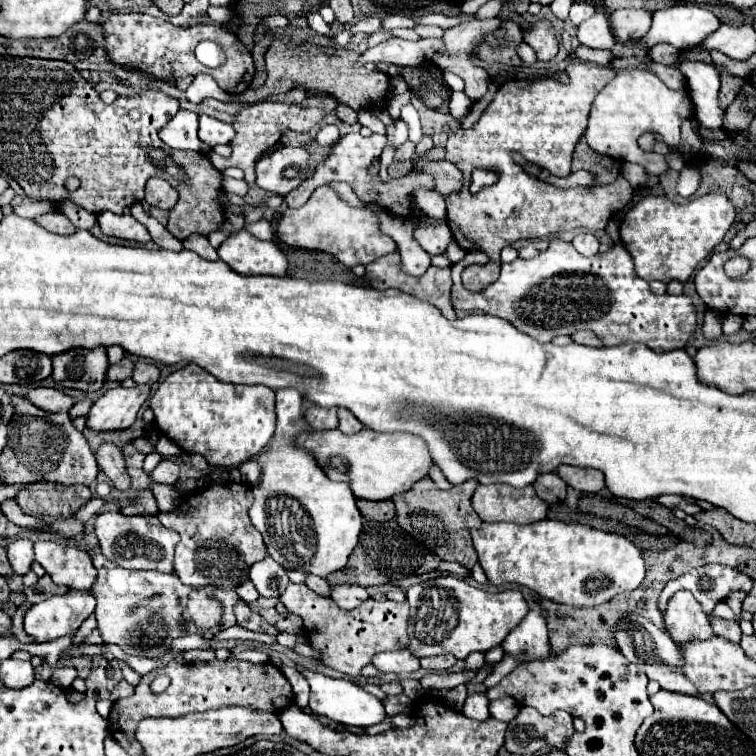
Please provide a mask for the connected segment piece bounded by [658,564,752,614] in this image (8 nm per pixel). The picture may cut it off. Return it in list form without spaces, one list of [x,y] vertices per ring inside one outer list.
[[[706,564],[700,568],[692,568],[690,572],[670,580],[660,594],[658,606],[664,612],[668,600],[678,590],[690,590],[694,598],[702,604],[704,612],[710,614],[718,602],[722,602],[730,592],[742,590],[750,592],[752,578],[738,572],[736,568],[722,566],[722,564]]]

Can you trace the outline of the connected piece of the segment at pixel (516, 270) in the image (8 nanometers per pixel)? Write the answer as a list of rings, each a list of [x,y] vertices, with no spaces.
[[[552,240],[546,252],[530,260],[516,258],[510,264],[502,264],[500,278],[486,290],[468,292],[460,280],[462,270],[470,264],[486,262],[488,258],[482,252],[468,252],[452,266],[452,306],[464,312],[480,310],[500,316],[540,342],[584,328],[592,330],[604,346],[642,342],[654,352],[672,352],[684,348],[698,328],[692,298],[686,294],[654,294],[648,282],[638,278],[632,256],[620,244],[604,254],[586,258],[574,250],[572,242]]]

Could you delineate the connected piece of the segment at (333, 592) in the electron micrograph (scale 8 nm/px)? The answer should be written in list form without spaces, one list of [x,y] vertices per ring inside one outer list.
[[[332,584],[330,586],[330,598],[344,610],[352,610],[362,604],[362,600],[368,598],[366,588],[358,584]]]

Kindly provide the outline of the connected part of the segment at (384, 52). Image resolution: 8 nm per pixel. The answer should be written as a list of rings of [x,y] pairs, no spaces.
[[[388,38],[382,44],[366,50],[362,62],[392,62],[400,66],[418,66],[422,58],[432,58],[442,50],[442,40],[424,38],[418,42],[408,42],[402,38]]]

